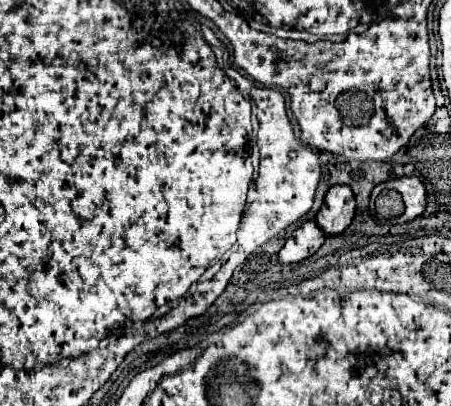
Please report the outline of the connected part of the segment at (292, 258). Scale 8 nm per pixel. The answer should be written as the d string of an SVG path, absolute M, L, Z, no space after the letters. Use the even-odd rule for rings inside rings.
M307 220L285 242L285 246L279 252L279 260L285 262L285 264L301 262L301 260L309 258L311 254L315 254L321 248L323 242L325 242L323 230L315 224L315 220Z

